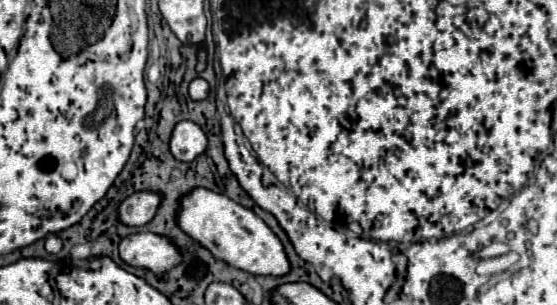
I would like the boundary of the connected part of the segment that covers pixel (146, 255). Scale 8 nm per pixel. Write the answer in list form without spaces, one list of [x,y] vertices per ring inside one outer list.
[[[151,232],[129,234],[119,244],[119,258],[135,268],[147,268],[151,272],[165,272],[179,264],[179,252],[171,240],[155,236]]]

